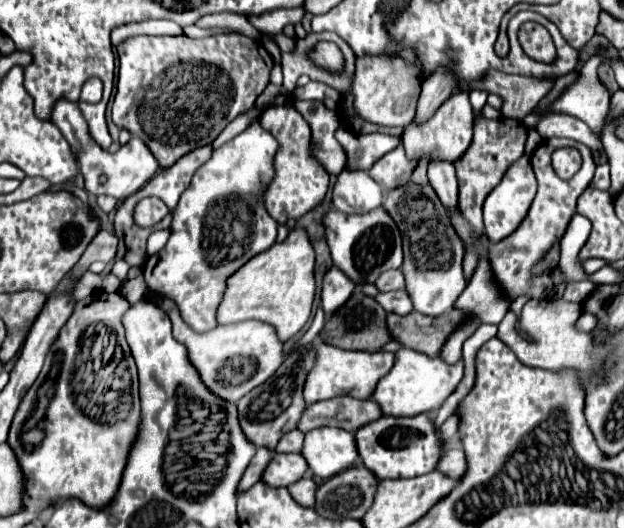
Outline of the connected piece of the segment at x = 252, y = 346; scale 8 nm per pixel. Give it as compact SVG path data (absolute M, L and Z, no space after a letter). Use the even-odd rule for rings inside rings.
M162 299L162 309L170 315L174 325L174 339L188 347L188 357L202 375L202 381L226 401L238 401L254 387L262 385L284 361L282 341L276 337L276 329L262 321L242 321L234 325L218 325L212 331L196 333L192 331L178 313L178 307L172 301ZM244 357L244 359L238 359Z

